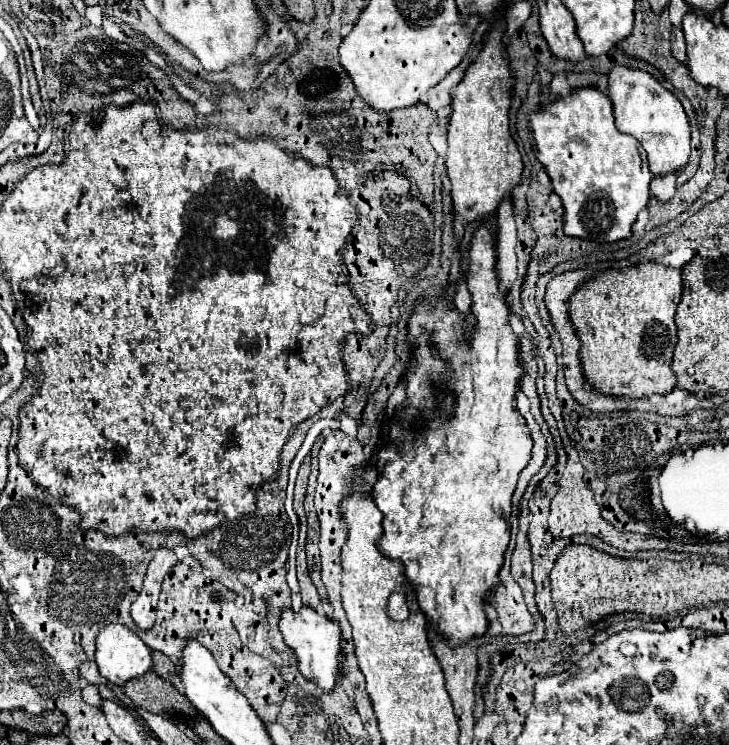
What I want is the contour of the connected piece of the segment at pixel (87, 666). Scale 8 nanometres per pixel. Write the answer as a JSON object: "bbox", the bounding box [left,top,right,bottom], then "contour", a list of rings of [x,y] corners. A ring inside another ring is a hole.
{"bbox":[80,662,106,686],"contour":[[[84,662],[80,666],[80,676],[88,682],[88,684],[94,684],[94,686],[100,686],[100,684],[106,684],[106,680],[100,676],[98,672],[98,666],[96,662]]]}

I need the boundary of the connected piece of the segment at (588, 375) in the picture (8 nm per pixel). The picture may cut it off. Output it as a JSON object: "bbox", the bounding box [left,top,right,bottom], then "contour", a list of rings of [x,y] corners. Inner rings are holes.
{"bbox":[570,262,680,398],"contour":[[[644,262],[620,272],[600,272],[578,288],[570,298],[570,318],[582,342],[580,362],[586,382],[616,398],[668,394],[676,386],[670,364],[676,344],[674,314],[680,296],[680,270],[656,262]]]}

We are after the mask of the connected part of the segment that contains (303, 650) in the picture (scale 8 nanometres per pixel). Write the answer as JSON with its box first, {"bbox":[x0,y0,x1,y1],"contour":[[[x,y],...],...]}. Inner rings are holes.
{"bbox":[278,606,340,692],"contour":[[[302,606],[298,612],[294,612],[292,608],[282,608],[280,612],[280,622],[278,622],[280,634],[286,642],[286,646],[290,646],[294,650],[294,654],[298,656],[300,662],[300,672],[314,680],[318,684],[318,688],[330,692],[332,686],[336,684],[336,672],[340,670],[340,628],[336,622],[332,622],[326,616],[316,614],[310,606]]]}

